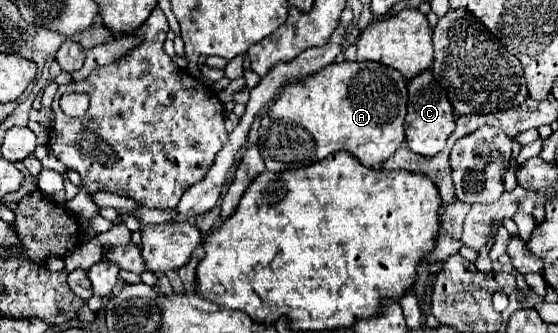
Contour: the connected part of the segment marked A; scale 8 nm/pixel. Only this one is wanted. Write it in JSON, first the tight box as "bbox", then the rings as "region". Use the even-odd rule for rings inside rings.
{"bbox":[258,62,408,172],"region":[[[340,62],[340,64],[330,64],[330,66],[326,66],[326,70],[320,70],[318,74],[312,74],[310,78],[302,78],[298,82],[286,84],[282,88],[282,92],[278,94],[278,98],[274,100],[274,104],[268,108],[268,114],[266,114],[266,118],[262,118],[262,126],[258,130],[258,146],[260,146],[260,154],[262,154],[264,162],[266,162],[266,170],[270,170],[270,172],[284,172],[288,168],[304,168],[304,166],[310,166],[314,162],[324,160],[326,156],[330,156],[334,152],[340,152],[340,150],[352,154],[362,166],[378,170],[382,166],[382,162],[386,162],[406,140],[404,138],[406,102],[408,102],[408,90],[406,90],[406,80],[402,78],[402,74],[382,66],[378,62]]]}

